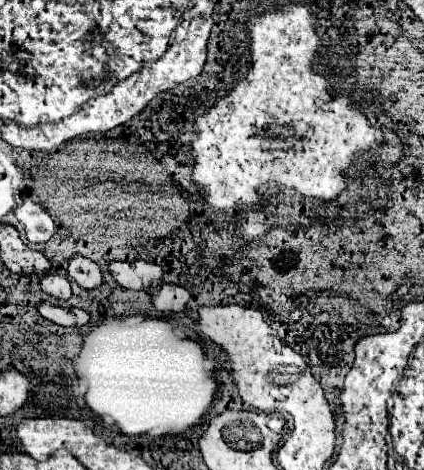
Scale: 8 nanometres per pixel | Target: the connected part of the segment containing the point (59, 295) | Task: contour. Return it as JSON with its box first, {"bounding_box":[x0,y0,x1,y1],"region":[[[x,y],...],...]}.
{"bounding_box":[39,274,71,300],"region":[[[47,274],[41,278],[39,282],[41,290],[57,300],[69,300],[71,298],[71,286],[69,286],[69,280],[65,276],[59,276],[59,274]]]}

